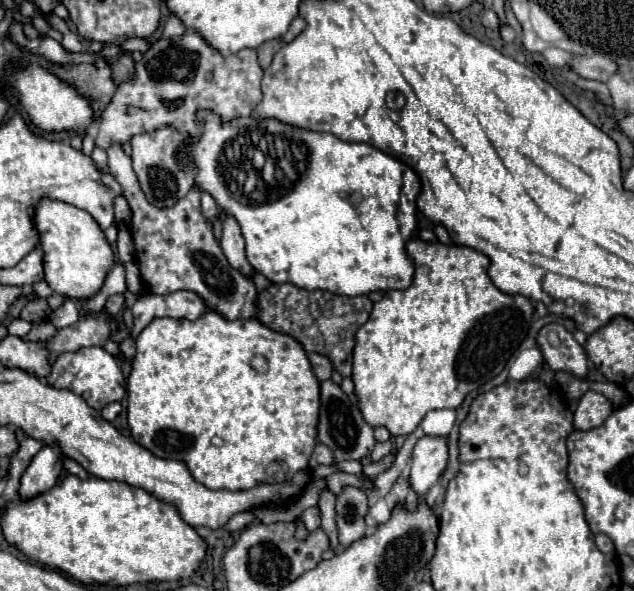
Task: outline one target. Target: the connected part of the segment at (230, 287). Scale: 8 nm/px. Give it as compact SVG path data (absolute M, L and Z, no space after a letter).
M113 142L107 148L107 156L109 170L123 186L123 196L133 212L131 236L135 242L135 260L141 270L141 278L151 292L165 296L177 290L191 290L197 292L215 312L227 316L229 320L253 318L251 308L255 308L257 288L251 278L229 266L219 242L215 240L211 222L201 212L201 190L193 186L173 208L157 208L145 198L133 172L131 158L123 152L123 148Z

